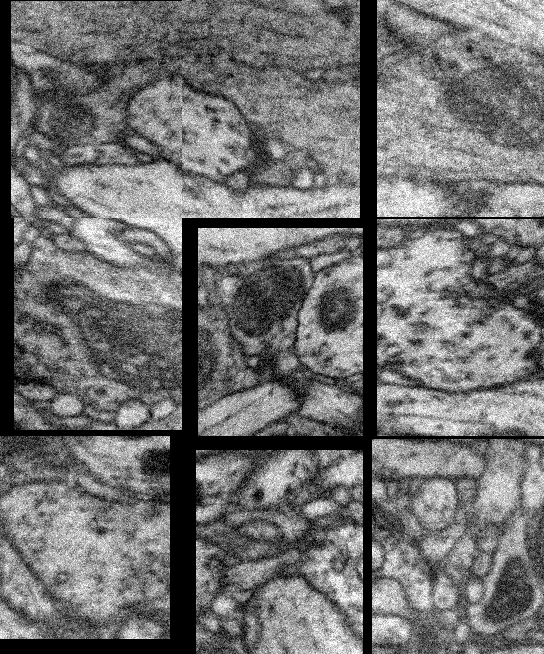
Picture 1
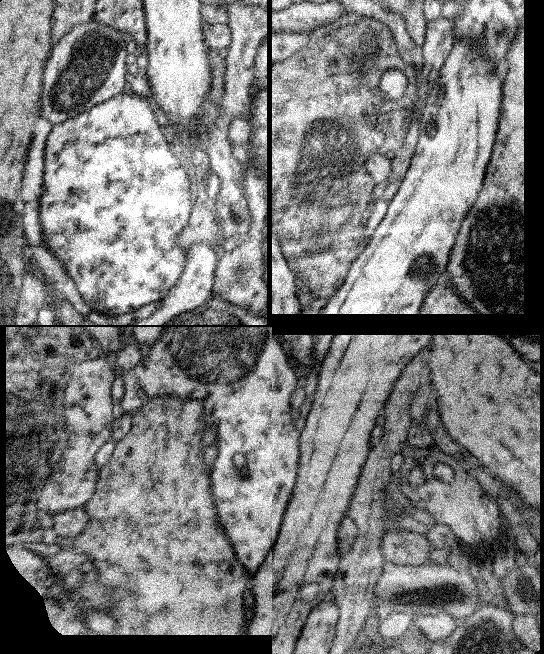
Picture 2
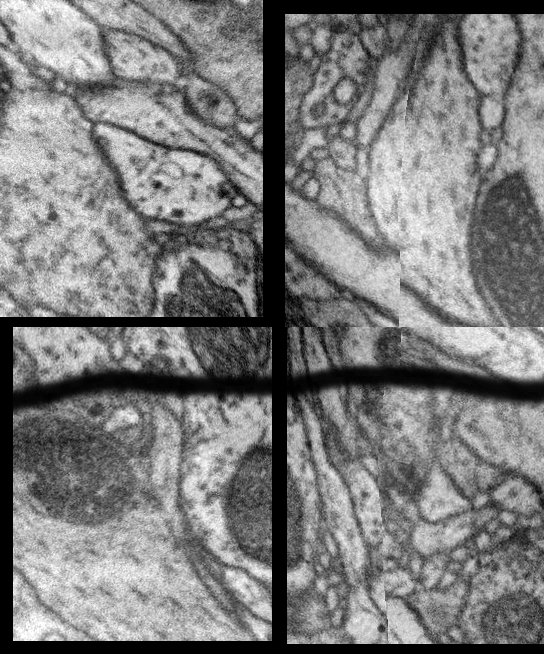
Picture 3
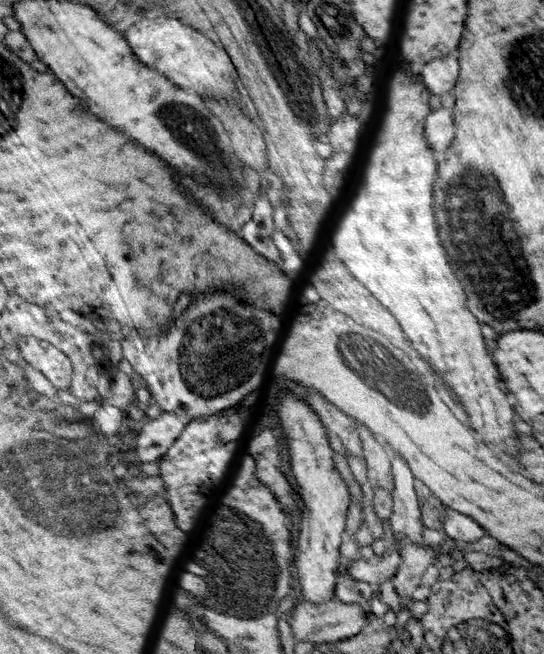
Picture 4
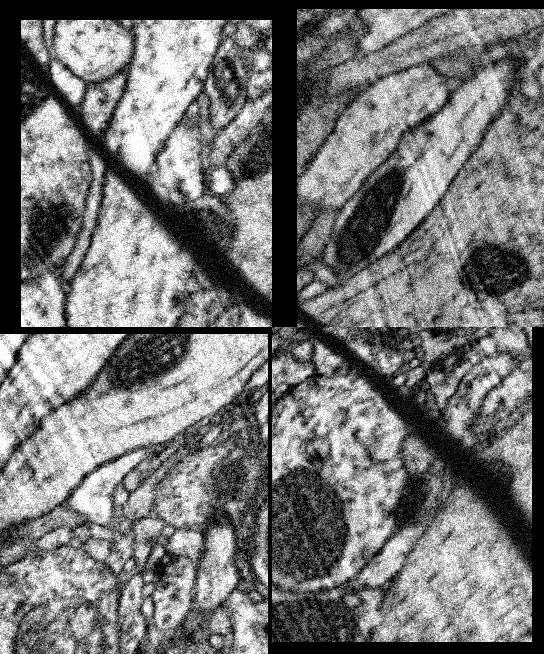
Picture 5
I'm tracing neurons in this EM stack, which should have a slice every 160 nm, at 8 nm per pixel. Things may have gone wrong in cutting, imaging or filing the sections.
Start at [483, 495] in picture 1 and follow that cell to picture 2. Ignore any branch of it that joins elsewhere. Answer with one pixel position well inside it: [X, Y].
[425, 589]

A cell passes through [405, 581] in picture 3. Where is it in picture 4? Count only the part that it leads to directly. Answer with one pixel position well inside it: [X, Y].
[318, 624]

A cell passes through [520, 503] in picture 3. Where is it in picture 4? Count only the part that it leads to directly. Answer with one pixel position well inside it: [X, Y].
[456, 526]

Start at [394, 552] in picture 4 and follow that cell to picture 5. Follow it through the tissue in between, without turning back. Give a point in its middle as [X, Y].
[187, 543]

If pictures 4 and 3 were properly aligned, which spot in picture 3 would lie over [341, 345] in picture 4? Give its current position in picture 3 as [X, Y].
[371, 337]

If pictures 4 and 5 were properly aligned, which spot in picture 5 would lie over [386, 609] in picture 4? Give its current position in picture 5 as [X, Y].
[143, 578]

